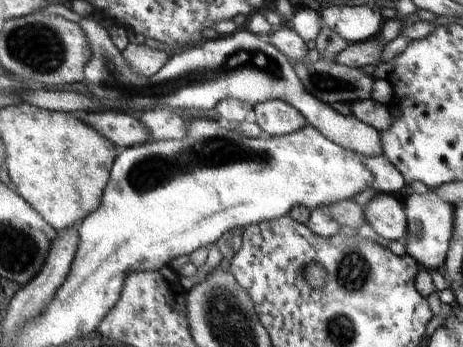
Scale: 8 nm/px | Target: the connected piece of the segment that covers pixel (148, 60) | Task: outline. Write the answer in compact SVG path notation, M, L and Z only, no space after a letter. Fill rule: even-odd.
M128 43L123 51L120 51L126 64L142 76L155 75L169 61L170 54L165 51L152 49L146 44Z

